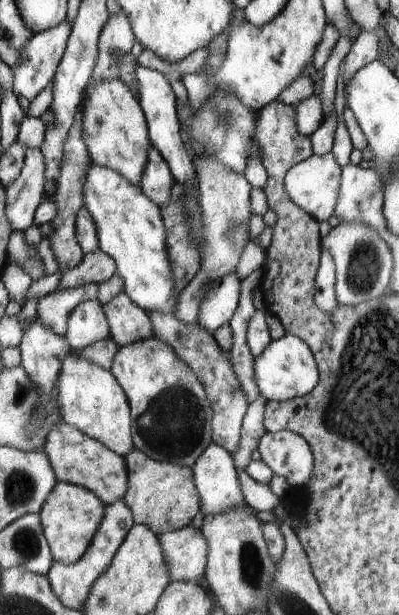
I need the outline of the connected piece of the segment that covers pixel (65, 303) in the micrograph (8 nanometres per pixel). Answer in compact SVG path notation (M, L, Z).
M91 282L78 288L69 288L62 292L53 292L37 304L38 321L53 333L64 336L66 323L72 309L81 302L95 300L98 294L98 282Z

